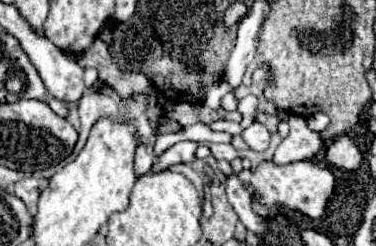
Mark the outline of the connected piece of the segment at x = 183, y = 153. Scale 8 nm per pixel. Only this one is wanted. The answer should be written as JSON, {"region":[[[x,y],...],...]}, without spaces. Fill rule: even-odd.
{"region":[[[181,141],[181,143],[175,143],[173,147],[169,147],[161,157],[159,157],[159,163],[155,165],[155,171],[161,171],[161,169],[167,169],[175,163],[189,163],[189,161],[195,161],[195,151],[197,151],[199,143],[197,141]]]}

